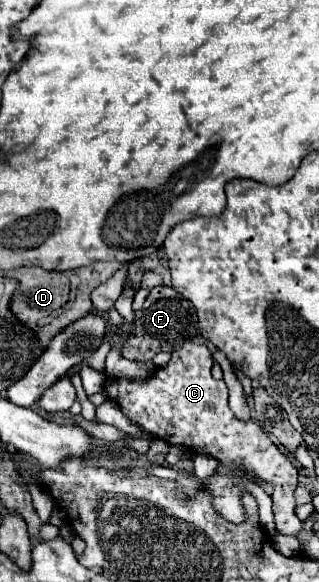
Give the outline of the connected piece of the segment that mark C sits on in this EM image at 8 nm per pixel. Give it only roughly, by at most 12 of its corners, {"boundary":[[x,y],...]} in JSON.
{"boundary":[[187,341],[109,401],[153,437],[237,463],[271,487],[275,527],[301,533],[297,469],[241,421]]}

